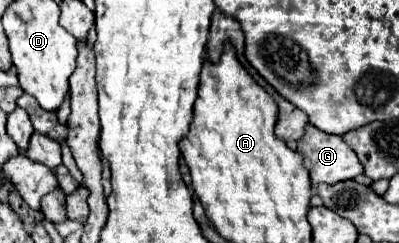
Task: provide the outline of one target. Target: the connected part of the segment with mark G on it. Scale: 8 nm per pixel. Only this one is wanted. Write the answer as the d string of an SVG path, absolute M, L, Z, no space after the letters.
M307 125L305 135L297 143L297 151L305 157L313 187L319 183L335 185L363 173L355 151L339 135L327 135L313 125Z

